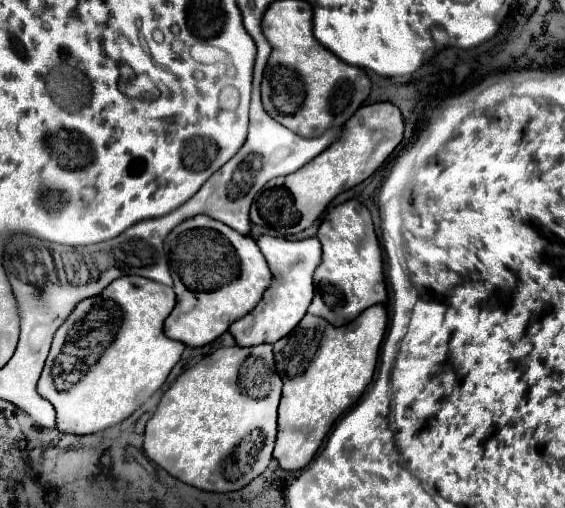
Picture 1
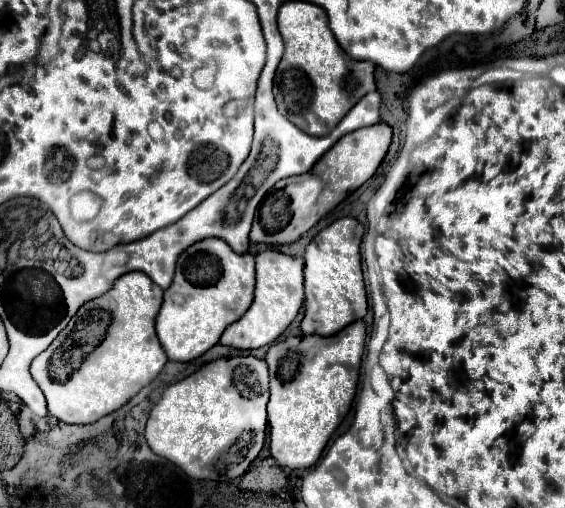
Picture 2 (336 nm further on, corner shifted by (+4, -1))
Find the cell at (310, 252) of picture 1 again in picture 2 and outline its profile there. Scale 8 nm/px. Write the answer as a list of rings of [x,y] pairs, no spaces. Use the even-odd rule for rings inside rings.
[[[264,250],[256,254],[256,294],[254,302],[248,308],[248,312],[236,322],[230,324],[220,344],[240,348],[240,350],[252,350],[272,344],[296,318],[304,302],[304,258],[302,256],[288,256],[278,250]]]

